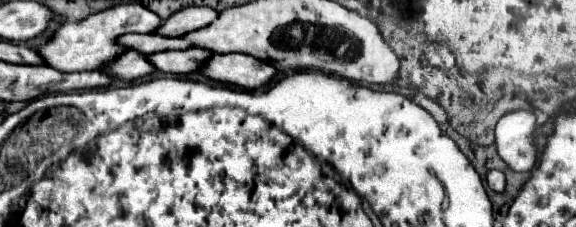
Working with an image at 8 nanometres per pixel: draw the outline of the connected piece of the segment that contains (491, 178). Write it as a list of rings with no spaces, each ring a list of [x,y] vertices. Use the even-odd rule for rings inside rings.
[[[488,170],[486,180],[488,180],[488,186],[490,186],[494,192],[502,192],[502,190],[504,190],[504,186],[506,186],[504,174],[502,174],[500,170]]]

